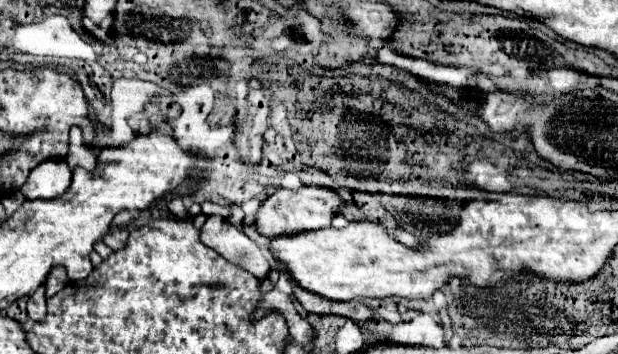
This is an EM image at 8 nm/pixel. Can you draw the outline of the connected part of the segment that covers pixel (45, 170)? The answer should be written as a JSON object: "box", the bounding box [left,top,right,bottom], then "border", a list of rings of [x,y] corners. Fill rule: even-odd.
{"box":[20,161,72,199],"border":[[[44,161],[30,171],[28,181],[20,189],[26,199],[58,199],[72,183],[72,169],[66,161]]]}

